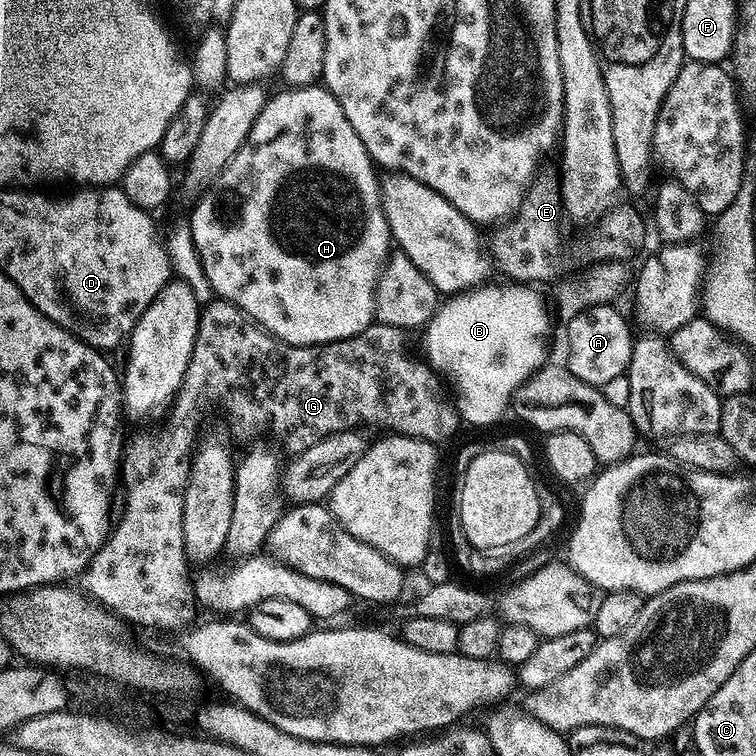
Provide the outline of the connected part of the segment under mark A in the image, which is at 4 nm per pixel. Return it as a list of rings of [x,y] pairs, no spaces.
[[[612,304],[594,306],[582,310],[576,318],[566,324],[566,330],[568,330],[568,362],[566,361],[566,368],[584,383],[603,386],[606,382],[610,382],[610,378],[618,378],[628,371],[634,335],[632,336],[628,330],[628,324],[624,321],[623,314],[616,308],[618,307]]]

